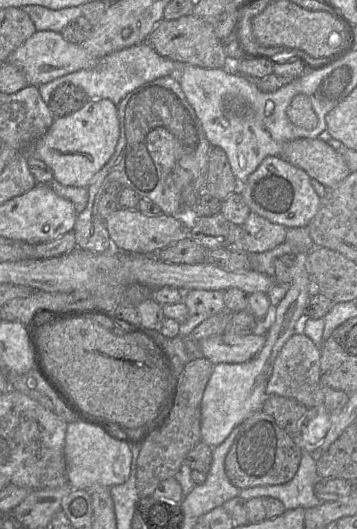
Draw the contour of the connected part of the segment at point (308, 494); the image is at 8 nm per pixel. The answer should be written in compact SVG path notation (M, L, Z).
M302 451L301 462L292 480L281 485L265 485L240 489L240 497L245 501L253 498L276 498L286 510L310 509L322 504L315 495L315 485L320 480L316 473L316 461L312 452Z

